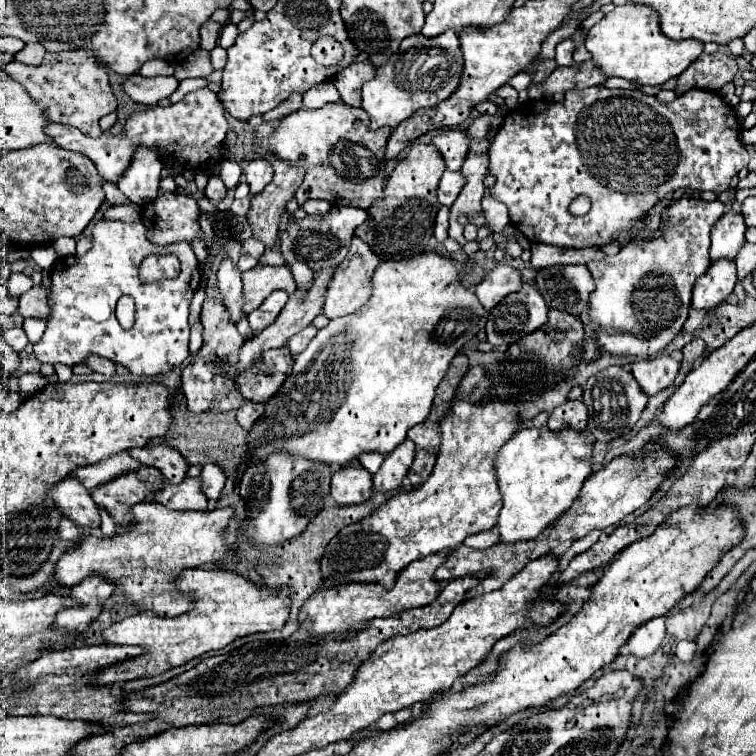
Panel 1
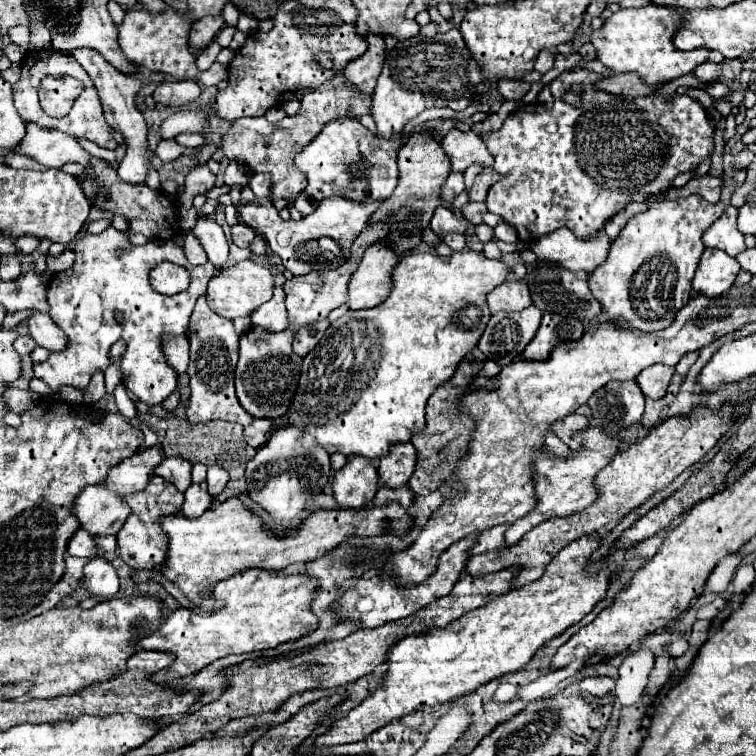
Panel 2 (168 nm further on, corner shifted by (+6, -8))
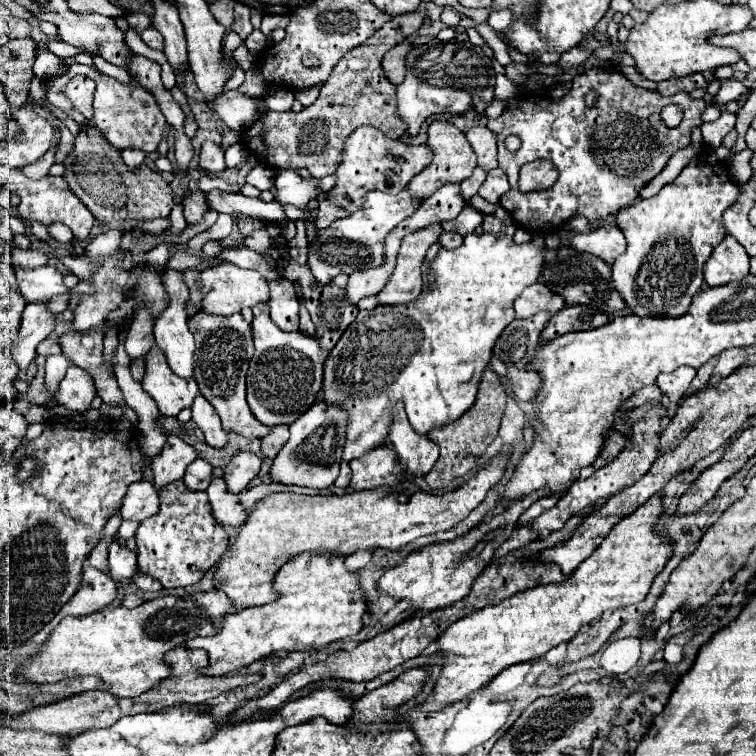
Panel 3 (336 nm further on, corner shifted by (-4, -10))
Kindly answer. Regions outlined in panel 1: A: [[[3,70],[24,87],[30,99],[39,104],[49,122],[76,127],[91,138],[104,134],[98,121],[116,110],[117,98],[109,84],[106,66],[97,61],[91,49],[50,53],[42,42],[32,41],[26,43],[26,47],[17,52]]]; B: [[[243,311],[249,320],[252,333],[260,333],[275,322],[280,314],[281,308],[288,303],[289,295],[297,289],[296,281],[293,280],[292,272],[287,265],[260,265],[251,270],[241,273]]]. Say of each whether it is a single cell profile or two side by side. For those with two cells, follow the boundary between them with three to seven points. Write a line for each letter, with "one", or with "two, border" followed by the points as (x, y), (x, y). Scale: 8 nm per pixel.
A: two, border (47, 52), (39, 64), (29, 64), (14, 59)
B: two, border (288, 295), (283, 290), (275, 290), (252, 311), (246, 314)

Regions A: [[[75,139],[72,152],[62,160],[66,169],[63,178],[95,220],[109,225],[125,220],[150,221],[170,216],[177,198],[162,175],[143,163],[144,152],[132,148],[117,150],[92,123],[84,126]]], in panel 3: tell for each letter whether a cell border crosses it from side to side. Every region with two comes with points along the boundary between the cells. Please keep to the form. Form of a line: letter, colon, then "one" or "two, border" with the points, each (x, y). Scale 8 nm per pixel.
A: two, border (120, 151), (121, 159), (130, 167), (142, 164)

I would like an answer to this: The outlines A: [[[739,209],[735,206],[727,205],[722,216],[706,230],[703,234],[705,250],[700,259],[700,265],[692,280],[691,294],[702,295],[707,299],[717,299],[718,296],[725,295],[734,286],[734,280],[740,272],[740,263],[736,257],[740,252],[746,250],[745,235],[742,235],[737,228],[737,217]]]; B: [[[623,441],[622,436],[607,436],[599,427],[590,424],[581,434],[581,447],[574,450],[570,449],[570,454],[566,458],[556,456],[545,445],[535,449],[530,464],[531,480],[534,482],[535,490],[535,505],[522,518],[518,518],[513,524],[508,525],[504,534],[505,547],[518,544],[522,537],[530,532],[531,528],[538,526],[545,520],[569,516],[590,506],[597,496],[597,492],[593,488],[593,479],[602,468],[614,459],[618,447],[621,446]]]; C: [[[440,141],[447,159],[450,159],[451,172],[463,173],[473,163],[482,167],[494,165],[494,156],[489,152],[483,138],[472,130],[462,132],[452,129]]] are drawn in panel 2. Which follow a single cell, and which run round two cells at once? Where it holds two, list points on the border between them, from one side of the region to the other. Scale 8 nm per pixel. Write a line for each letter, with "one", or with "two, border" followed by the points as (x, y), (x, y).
A: two, border (705, 247), (718, 248), (734, 257)
B: one
C: one

